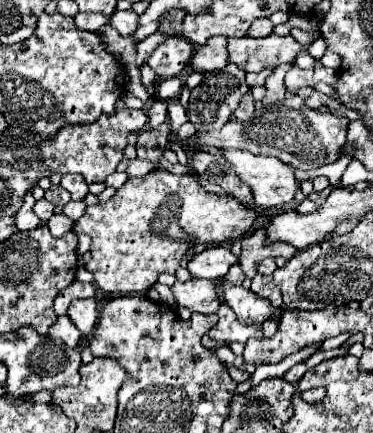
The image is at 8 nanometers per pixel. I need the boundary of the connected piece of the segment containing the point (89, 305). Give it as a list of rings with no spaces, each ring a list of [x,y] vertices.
[[[80,299],[80,301],[72,301],[68,307],[68,317],[74,321],[74,325],[88,335],[96,321],[98,321],[98,307],[94,299]]]

